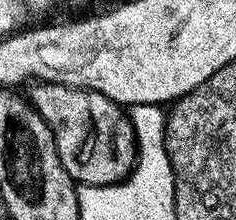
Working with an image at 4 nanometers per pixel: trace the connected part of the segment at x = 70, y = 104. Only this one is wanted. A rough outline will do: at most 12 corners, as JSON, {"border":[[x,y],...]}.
{"border":[[38,83],[31,103],[67,174],[112,188],[137,167],[137,135],[111,98]]}

